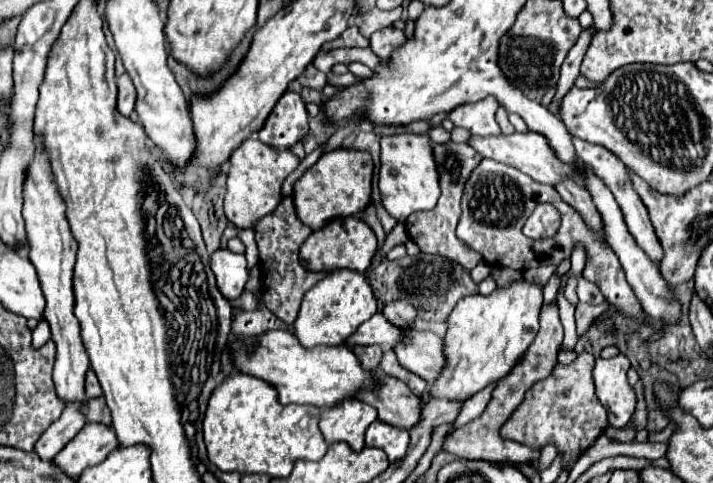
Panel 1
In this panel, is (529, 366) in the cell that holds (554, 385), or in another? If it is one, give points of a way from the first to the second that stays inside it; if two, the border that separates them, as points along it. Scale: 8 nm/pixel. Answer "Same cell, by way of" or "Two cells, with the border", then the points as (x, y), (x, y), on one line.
Two cells, with the border (508, 419), (524, 402), (526, 391), (529, 391), (530, 387), (533, 387), (536, 383), (546, 380), (552, 374), (557, 363)

